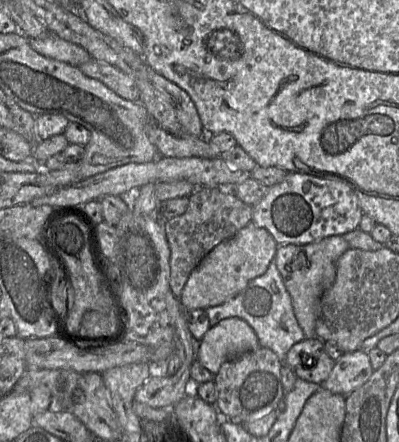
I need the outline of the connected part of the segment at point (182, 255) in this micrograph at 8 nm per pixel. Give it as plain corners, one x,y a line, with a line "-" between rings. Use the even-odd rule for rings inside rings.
229,186
201,188
194,192
189,196
187,210
183,214
171,218
164,223
165,234
170,248
169,285
172,293
177,298
180,298
190,274
203,258
218,244
233,237
239,230
252,221
253,207
241,201
232,191
227,191
225,188
229,188

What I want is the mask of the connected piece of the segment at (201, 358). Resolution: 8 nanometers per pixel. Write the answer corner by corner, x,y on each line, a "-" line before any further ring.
238,317
221,320
210,327
200,341
197,360
215,375
226,361
260,347
253,328

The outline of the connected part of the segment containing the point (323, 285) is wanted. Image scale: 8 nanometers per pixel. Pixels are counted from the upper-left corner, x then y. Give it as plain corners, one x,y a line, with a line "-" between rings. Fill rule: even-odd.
333,235
306,245
279,245
277,249
276,266
290,293
296,319
306,338
316,337
315,324
320,298
335,281
336,263
349,248
342,235

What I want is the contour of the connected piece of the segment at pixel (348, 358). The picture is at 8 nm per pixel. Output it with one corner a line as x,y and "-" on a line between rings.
364,350
344,353
331,370
321,387
332,393
347,396
362,386
374,372

